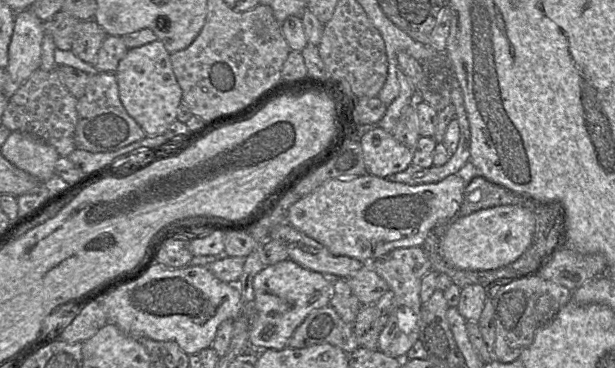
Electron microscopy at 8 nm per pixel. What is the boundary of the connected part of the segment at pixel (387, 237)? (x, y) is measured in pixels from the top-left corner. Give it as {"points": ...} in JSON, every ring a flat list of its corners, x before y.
{"points":[[370,174,348,179,330,179,312,193,299,198,288,210,287,222,296,230,325,246,335,256,355,258,364,265,395,248,421,246,428,233,440,221,459,210,464,197,465,181,452,174,440,182,408,185,390,182]]}

